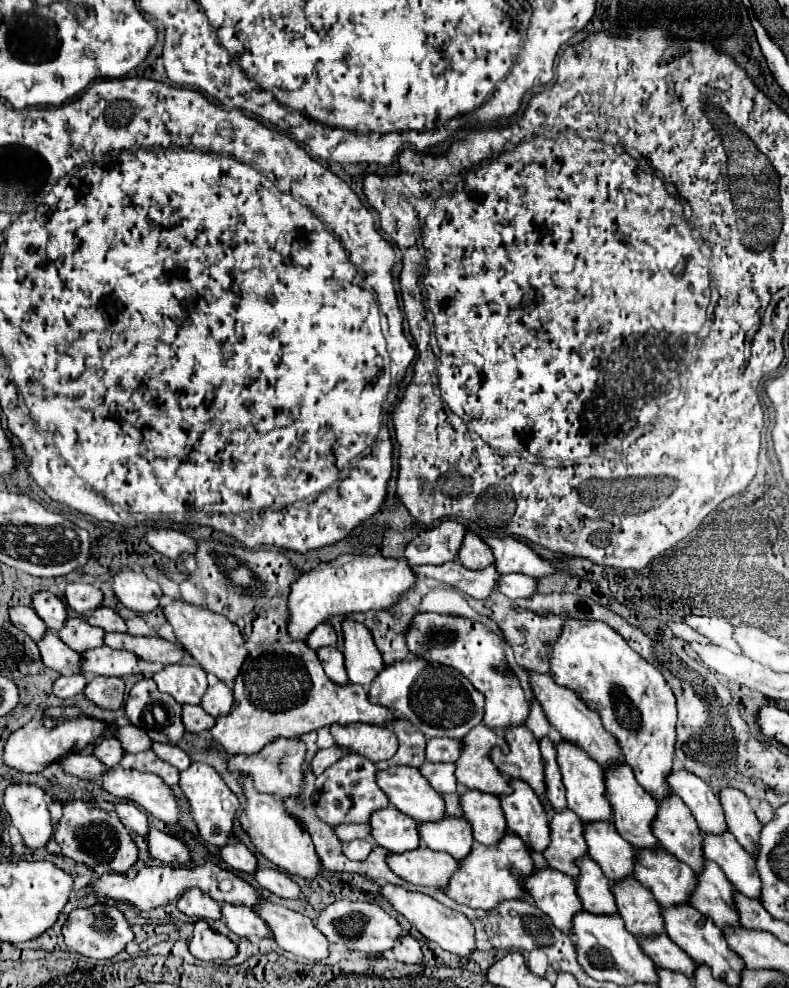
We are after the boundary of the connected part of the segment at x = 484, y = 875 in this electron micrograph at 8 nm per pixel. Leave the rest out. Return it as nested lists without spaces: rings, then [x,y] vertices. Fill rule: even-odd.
[[[506,835],[502,837],[502,843],[494,847],[486,847],[474,841],[474,851],[470,851],[470,855],[460,861],[458,871],[454,871],[450,883],[440,891],[444,891],[450,899],[454,899],[460,905],[488,911],[494,909],[504,899],[522,899],[526,891],[520,885],[520,877],[530,875],[532,871],[534,871],[534,863],[522,839],[514,835]]]

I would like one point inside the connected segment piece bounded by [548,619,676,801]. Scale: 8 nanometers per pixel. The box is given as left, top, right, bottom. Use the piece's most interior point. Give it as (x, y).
(589, 657)

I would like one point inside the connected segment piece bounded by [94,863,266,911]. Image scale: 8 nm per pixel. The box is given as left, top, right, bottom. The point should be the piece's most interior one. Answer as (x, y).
(153, 886)

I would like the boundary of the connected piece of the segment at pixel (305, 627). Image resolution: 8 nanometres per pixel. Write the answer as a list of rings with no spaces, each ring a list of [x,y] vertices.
[[[342,555],[334,561],[322,563],[316,569],[304,573],[294,585],[288,599],[290,623],[288,633],[292,639],[304,641],[306,635],[332,615],[348,615],[358,611],[390,609],[402,593],[414,585],[414,573],[406,559],[386,559],[382,555]]]

